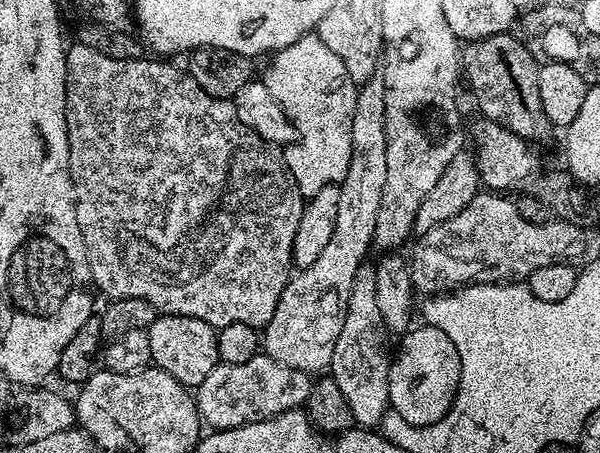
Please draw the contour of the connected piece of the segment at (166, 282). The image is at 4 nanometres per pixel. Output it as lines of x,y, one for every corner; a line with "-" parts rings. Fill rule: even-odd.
75,42
73,46
66,53
68,153
70,176
74,182
76,225
80,225
93,286
97,290
99,287
107,300
140,297
161,314
196,317
208,321
208,325
216,329
237,323
266,328
268,321
272,321
272,313
276,313
280,293
284,293
292,278
292,243
296,241
296,229
304,206
304,197
294,175
286,167
283,152
275,144
252,133
252,129
236,117
236,109
229,98
211,95
199,80
197,83
188,72
173,67
170,64
173,62
158,57
116,61
116,57
104,57
104,53
96,53
96,49
88,49
83,43

